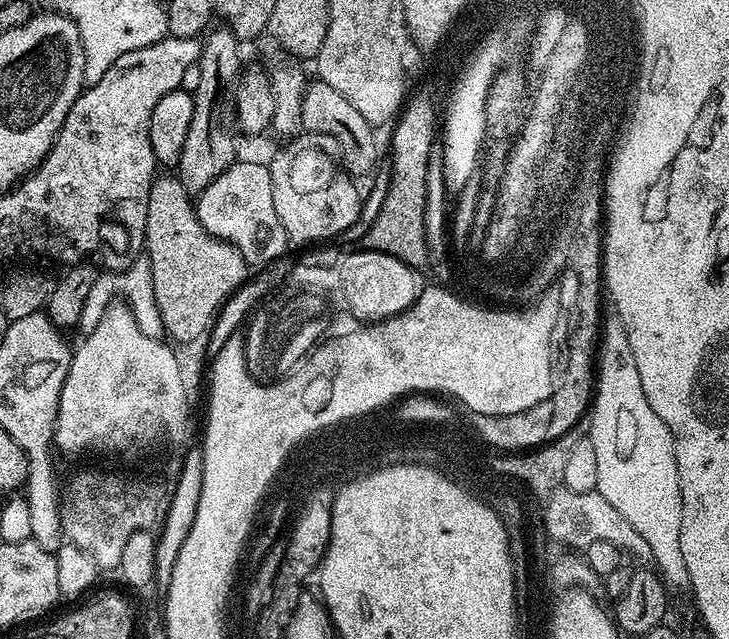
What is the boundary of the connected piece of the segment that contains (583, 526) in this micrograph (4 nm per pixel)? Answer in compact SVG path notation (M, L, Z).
M561 486L547 497L546 503L548 505L542 508L544 530L553 541L556 539L558 543L565 544L568 547L565 549L583 550L590 546L590 542L614 542L621 553L651 557L646 538L642 538L642 534L638 534L638 530L634 530L634 526L630 526L630 522L626 522L626 518L622 518L622 514L618 514L618 510L614 510L614 506L610 506L599 492L574 494L574 490Z

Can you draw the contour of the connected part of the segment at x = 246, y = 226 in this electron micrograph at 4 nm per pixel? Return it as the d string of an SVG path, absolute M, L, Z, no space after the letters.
M243 160L231 164L218 179L210 182L210 186L206 186L204 192L195 197L196 217L211 236L233 244L249 266L256 266L256 264L265 266L283 257L286 252L284 247L289 247L290 241L282 222L278 222L277 212L274 211L274 190L268 164L264 162L259 164L256 160Z

